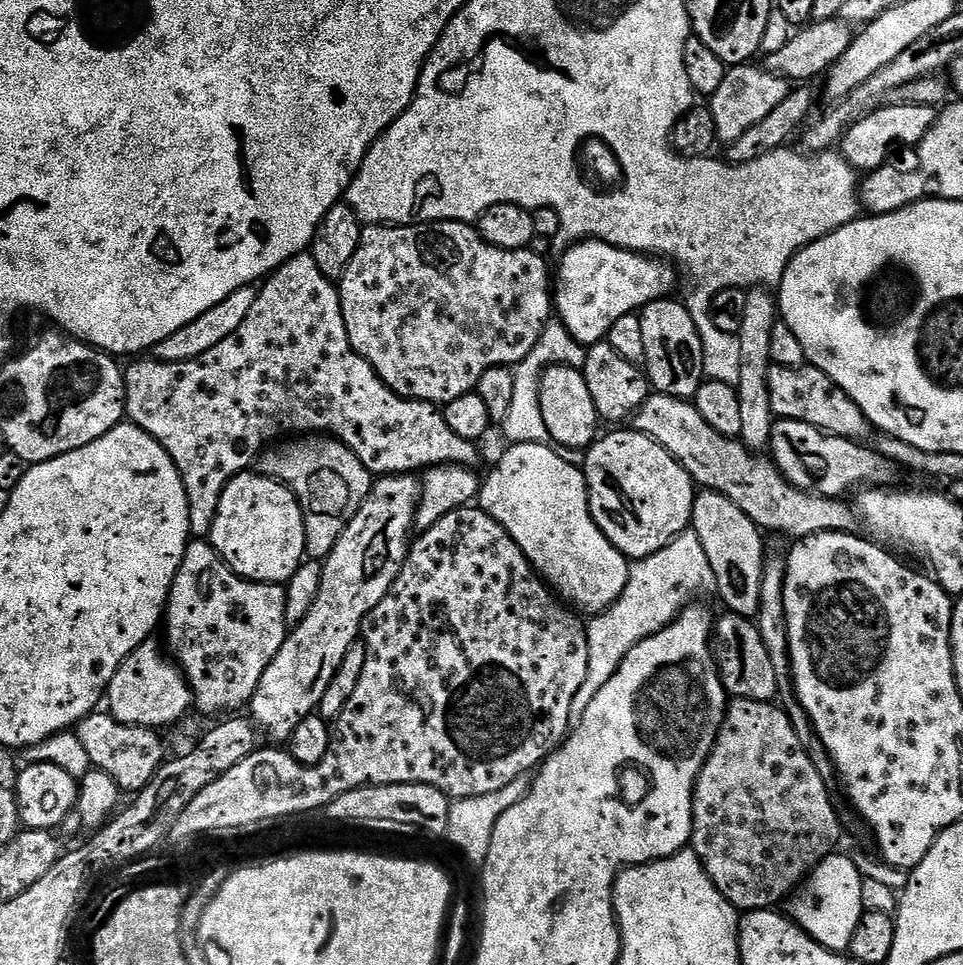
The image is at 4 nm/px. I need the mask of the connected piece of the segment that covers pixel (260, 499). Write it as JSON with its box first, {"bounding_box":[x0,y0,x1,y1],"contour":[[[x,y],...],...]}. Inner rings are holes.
{"bounding_box":[210,470,306,585],"contour":[[[256,470],[241,472],[228,483],[226,490],[222,490],[218,514],[212,523],[210,543],[220,553],[225,564],[244,580],[256,580],[259,584],[287,585],[288,579],[298,570],[306,556],[304,512],[300,509],[300,501],[292,493],[292,489],[279,480],[262,476]]]}

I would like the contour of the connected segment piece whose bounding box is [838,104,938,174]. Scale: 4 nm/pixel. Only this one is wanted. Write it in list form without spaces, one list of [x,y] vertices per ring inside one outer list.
[[[884,104],[874,112],[869,112],[867,116],[848,129],[844,133],[838,148],[842,153],[848,165],[857,173],[867,174],[876,171],[877,168],[885,167],[884,159],[888,156],[888,151],[895,144],[909,144],[915,146],[920,143],[920,139],[926,135],[932,128],[938,115],[936,108],[927,108],[926,106],[894,106],[893,104]]]

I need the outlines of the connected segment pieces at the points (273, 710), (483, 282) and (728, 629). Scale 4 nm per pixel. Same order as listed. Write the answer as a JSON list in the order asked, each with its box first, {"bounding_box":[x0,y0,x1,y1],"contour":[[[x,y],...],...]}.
[{"bounding_box":[250,474,421,742],"contour":[[[397,474],[377,479],[372,485],[372,495],[354,514],[354,518],[346,526],[346,530],[338,538],[334,550],[323,561],[324,573],[318,598],[314,598],[314,606],[310,606],[310,614],[300,624],[289,631],[284,640],[282,650],[266,666],[266,674],[262,674],[262,682],[258,682],[258,690],[250,701],[251,719],[263,735],[268,735],[272,742],[287,742],[294,734],[294,726],[302,722],[302,718],[313,715],[322,702],[322,694],[326,694],[326,686],[330,686],[330,678],[342,666],[342,658],[346,658],[346,650],[357,643],[361,635],[364,619],[386,598],[390,586],[398,578],[404,568],[404,560],[408,556],[410,541],[414,536],[416,508],[420,504],[421,481],[412,474]]]},{"bounding_box":[338,220,554,406],"contour":[[[437,220],[430,224],[406,224],[393,226],[390,224],[373,224],[365,227],[360,234],[360,245],[350,258],[350,266],[346,266],[344,275],[338,281],[340,289],[340,305],[342,318],[346,322],[346,334],[350,338],[350,346],[382,378],[390,390],[408,400],[425,400],[428,404],[443,406],[454,402],[454,398],[462,398],[462,394],[476,391],[476,383],[491,368],[515,366],[534,350],[534,342],[542,338],[542,330],[549,327],[554,316],[554,284],[550,279],[550,268],[531,247],[518,250],[502,250],[493,244],[487,244],[479,231],[471,223],[462,220]]]},{"bounding_box":[714,614,777,702],"contour":[[[724,614],[721,620],[719,617],[714,624],[714,651],[722,686],[728,691],[729,697],[769,702],[777,699],[774,662],[770,662],[770,653],[762,643],[762,634],[749,617],[731,614]]]}]

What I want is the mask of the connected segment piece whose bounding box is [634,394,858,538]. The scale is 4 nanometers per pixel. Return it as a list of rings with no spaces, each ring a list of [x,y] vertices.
[[[659,394],[649,395],[648,401],[636,411],[634,417],[635,431],[649,436],[654,442],[658,442],[671,454],[689,474],[693,481],[701,489],[710,492],[720,492],[730,502],[734,502],[761,530],[767,530],[772,534],[783,534],[788,538],[803,538],[805,536],[817,536],[819,532],[852,532],[858,517],[851,507],[848,508],[840,498],[831,496],[815,496],[812,492],[803,492],[801,488],[791,484],[780,469],[767,455],[757,454],[751,448],[747,448],[739,439],[718,434],[698,414],[695,403],[679,400],[673,396]]]

